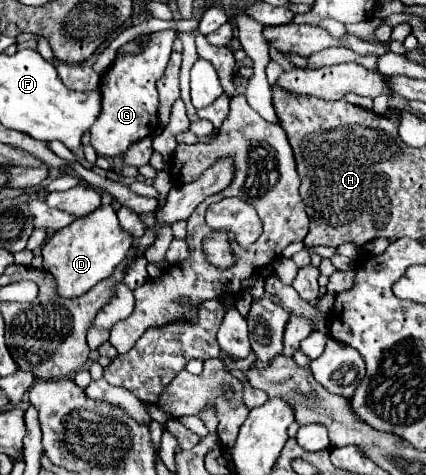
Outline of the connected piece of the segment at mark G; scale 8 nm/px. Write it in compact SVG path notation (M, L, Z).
M156 31L148 37L148 45L138 55L124 55L120 57L110 71L100 79L102 91L102 113L98 115L96 123L90 129L90 141L98 155L120 157L124 151L144 139L150 137L158 129L158 89L156 83L160 81L168 55L172 51L172 41L176 39L176 31Z

